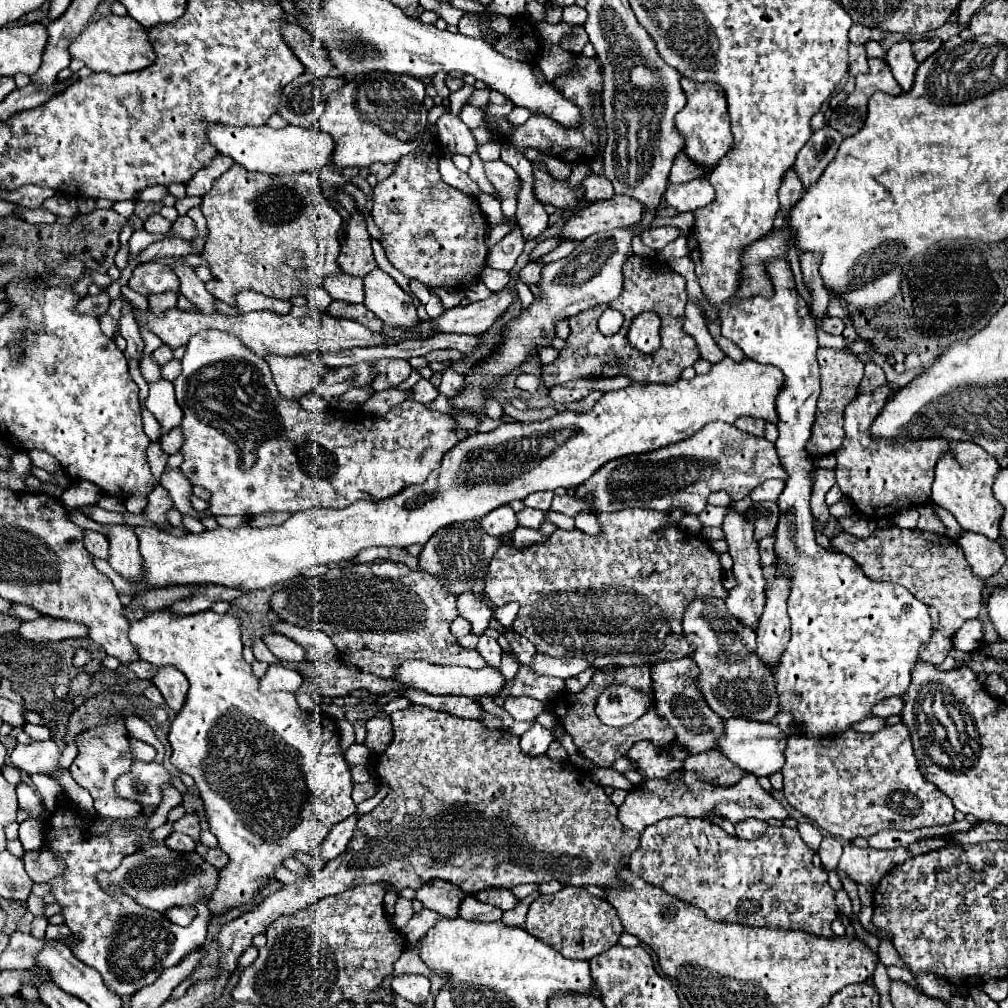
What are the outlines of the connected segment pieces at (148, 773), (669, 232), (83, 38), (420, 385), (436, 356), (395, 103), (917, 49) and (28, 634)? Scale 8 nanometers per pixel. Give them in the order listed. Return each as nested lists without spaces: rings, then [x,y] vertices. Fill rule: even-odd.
[[[133,760],[133,770],[115,780],[119,798],[137,800],[143,808],[157,808],[163,802],[163,786],[171,784],[171,774],[163,764]]]
[[[663,226],[663,228],[651,228],[647,232],[641,232],[641,240],[645,246],[653,248],[653,250],[659,250],[663,248],[665,244],[669,244],[671,240],[675,240],[677,236],[681,236],[675,228],[671,226]]]
[[[103,16],[97,22],[91,22],[83,28],[79,36],[73,38],[69,44],[69,54],[75,60],[83,60],[87,68],[93,72],[109,72],[109,74],[125,74],[131,70],[143,70],[145,66],[153,64],[155,52],[147,38],[147,30],[141,28],[131,16]]]
[[[421,378],[421,380],[409,390],[409,398],[407,398],[407,400],[421,402],[421,404],[429,404],[431,400],[435,400],[435,396],[437,396],[437,390],[435,390],[435,386],[431,384],[431,380]]]
[[[454,349],[433,350],[426,354],[424,358],[428,362],[441,362],[444,360],[455,361],[461,359],[463,354]]]
[[[371,72],[365,76],[355,76],[347,84],[329,96],[329,104],[319,120],[323,132],[331,134],[335,148],[331,154],[331,164],[335,168],[369,168],[377,162],[397,162],[401,156],[413,152],[425,134],[427,110],[423,106],[425,84],[413,76],[389,76],[381,72]]]
[[[931,38],[931,40],[917,40],[913,42],[913,56],[923,62],[927,56],[931,56],[937,48],[941,46],[941,40],[939,38]]]
[[[43,616],[31,622],[23,622],[19,626],[19,636],[29,642],[47,644],[47,642],[59,642],[65,638],[83,638],[87,636],[87,630],[83,628],[83,624],[77,624],[71,620],[55,620],[55,618]]]

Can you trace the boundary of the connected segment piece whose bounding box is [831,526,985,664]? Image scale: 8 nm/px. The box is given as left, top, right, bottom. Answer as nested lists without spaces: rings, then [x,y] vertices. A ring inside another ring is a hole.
[[[899,526],[879,528],[869,538],[857,538],[847,532],[841,532],[831,538],[831,546],[849,554],[867,574],[867,578],[877,582],[893,582],[907,588],[917,600],[931,604],[939,610],[939,626],[933,628],[933,640],[921,648],[921,660],[931,664],[941,664],[947,658],[953,634],[971,618],[979,614],[983,580],[977,580],[961,552],[959,546],[947,536],[921,532],[921,530],[903,530]]]

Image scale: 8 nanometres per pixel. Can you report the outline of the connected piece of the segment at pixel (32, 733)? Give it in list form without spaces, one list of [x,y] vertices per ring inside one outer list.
[[[25,724],[25,726],[23,726],[23,730],[25,730],[25,732],[27,732],[27,736],[29,736],[29,738],[33,738],[33,740],[47,740],[47,738],[51,738],[51,730],[49,730],[47,726]]]

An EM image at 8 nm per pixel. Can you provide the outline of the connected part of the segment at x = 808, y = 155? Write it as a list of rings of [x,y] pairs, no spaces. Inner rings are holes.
[[[823,126],[821,130],[813,132],[809,142],[799,150],[793,168],[797,170],[805,188],[809,188],[835,158],[841,140],[841,132],[833,130],[831,126]]]

